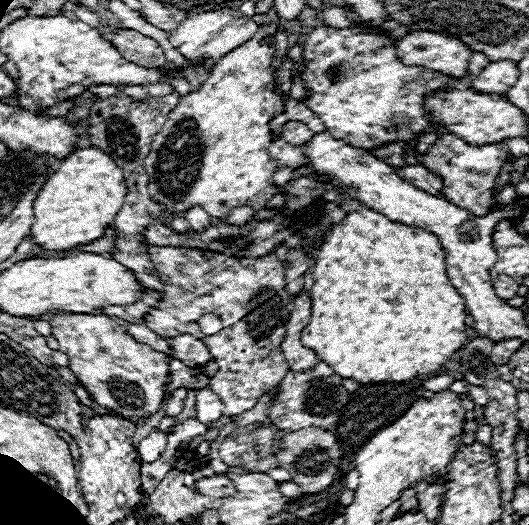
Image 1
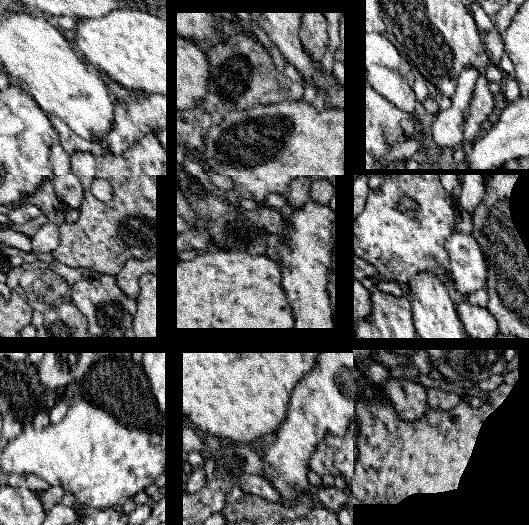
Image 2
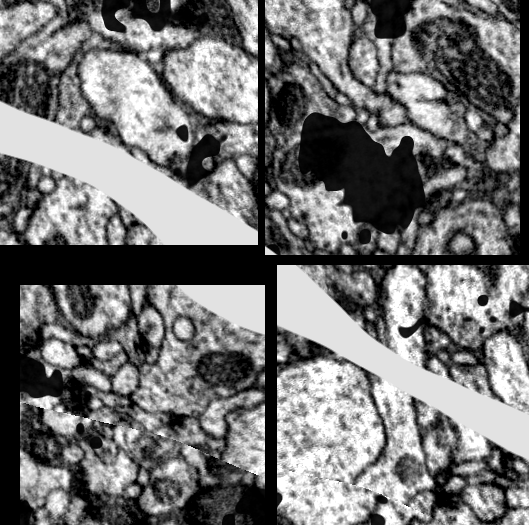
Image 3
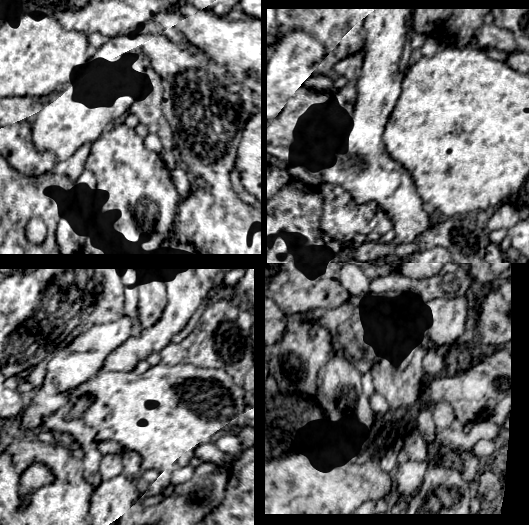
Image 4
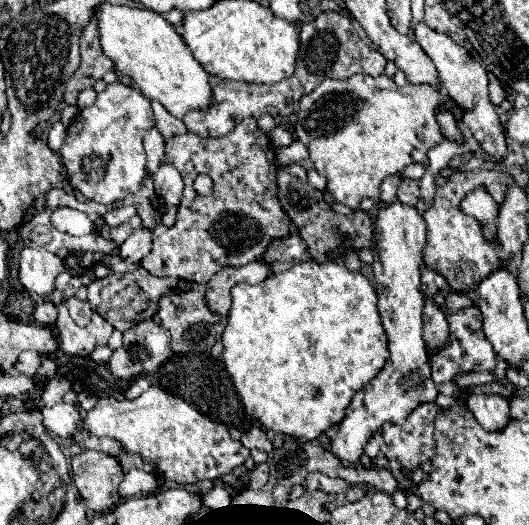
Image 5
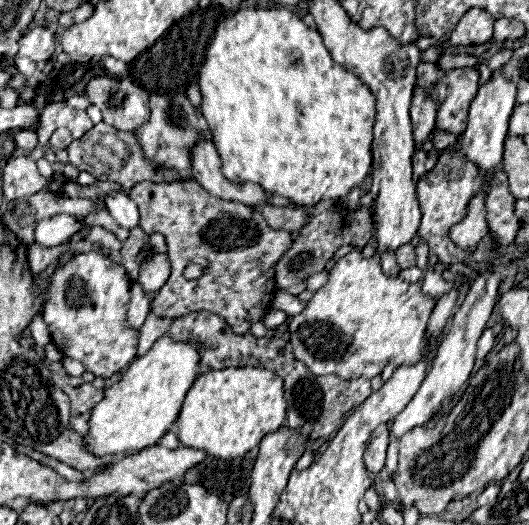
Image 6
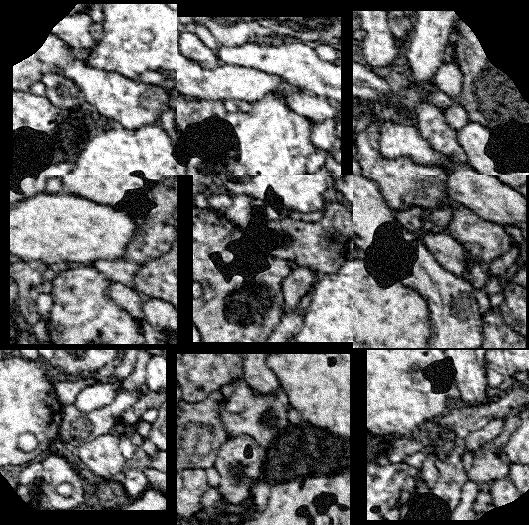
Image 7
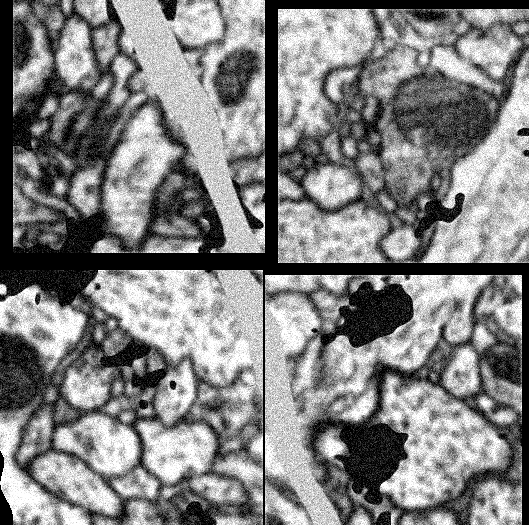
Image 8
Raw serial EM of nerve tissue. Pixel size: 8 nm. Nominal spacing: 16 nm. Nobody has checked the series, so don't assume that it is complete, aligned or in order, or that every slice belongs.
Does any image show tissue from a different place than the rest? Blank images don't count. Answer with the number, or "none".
8

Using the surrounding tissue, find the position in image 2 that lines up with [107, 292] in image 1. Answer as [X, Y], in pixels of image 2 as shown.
[76, 115]

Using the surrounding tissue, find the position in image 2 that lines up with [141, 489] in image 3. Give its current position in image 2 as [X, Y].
[35, 332]

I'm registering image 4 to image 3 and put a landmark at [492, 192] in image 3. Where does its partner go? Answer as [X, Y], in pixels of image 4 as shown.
[12, 434]

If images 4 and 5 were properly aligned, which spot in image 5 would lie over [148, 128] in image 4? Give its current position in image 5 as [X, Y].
[92, 83]

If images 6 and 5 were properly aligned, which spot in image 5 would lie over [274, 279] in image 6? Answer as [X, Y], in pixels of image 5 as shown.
[276, 181]

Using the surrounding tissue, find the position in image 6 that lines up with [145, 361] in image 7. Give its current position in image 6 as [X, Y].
[120, 228]

